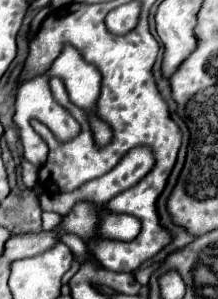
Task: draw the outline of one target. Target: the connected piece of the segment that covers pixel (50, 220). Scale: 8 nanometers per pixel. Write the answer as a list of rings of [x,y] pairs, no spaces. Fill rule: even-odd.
[[[43,212],[43,230],[47,230],[47,232],[53,232],[53,230],[57,230],[57,226],[61,224],[61,216],[59,214],[55,214],[55,212]]]

